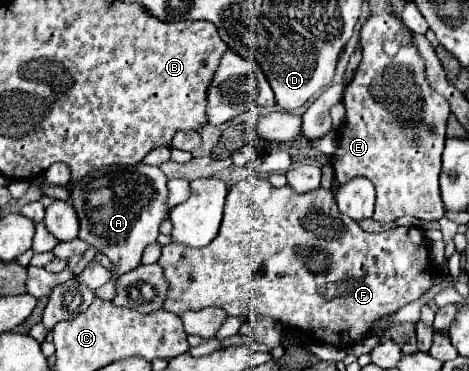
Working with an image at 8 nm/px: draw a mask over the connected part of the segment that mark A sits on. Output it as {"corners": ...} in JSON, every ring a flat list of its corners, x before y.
{"corners":[[116,165,116,167,100,167,100,169,92,169,86,177,82,177,80,181,70,181,68,183,70,189,70,205,74,207,74,211,78,213,78,221,80,221,80,233,78,237,82,241,86,241,92,249,104,253,112,263,114,263,114,275,110,279,110,283,102,285,96,295,104,301,114,299,116,295,116,283,118,277,136,269,140,265,142,259,142,251,150,245,156,243,158,237,158,227,166,215,166,197,168,197,168,189,166,189,166,175,160,171,160,167,154,165]]}

